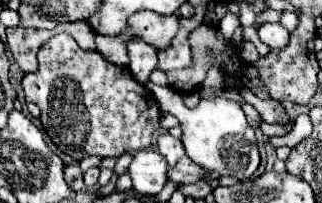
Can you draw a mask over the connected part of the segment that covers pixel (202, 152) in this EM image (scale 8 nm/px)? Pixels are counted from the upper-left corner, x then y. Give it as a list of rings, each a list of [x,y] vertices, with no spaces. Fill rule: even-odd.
[[[147,83],[147,89],[155,95],[155,99],[161,103],[159,107],[171,115],[175,115],[181,121],[183,129],[183,147],[191,161],[197,165],[211,165],[215,163],[215,155],[211,153],[231,153],[231,167],[237,167],[237,179],[245,181],[249,179],[257,167],[259,167],[259,147],[255,139],[255,131],[251,129],[241,105],[231,99],[213,97],[213,99],[201,99],[195,109],[185,107],[183,97],[179,91],[173,91],[171,87],[159,87],[155,83]]]

